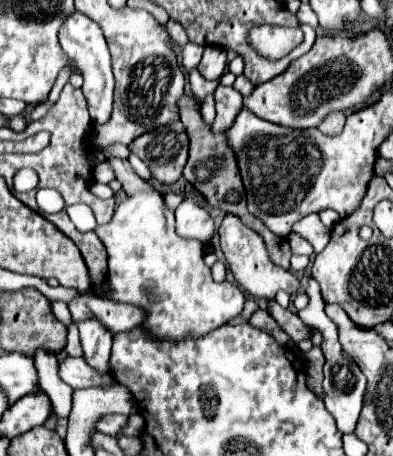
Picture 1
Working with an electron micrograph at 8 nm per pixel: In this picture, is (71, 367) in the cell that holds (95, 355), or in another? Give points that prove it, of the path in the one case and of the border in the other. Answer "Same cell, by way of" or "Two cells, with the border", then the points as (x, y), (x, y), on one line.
Two cells, with the border (82, 357), (85, 359), (85, 362), (88, 365), (90, 365), (91, 368), (94, 368), (98, 373), (102, 373), (102, 375), (110, 373)

